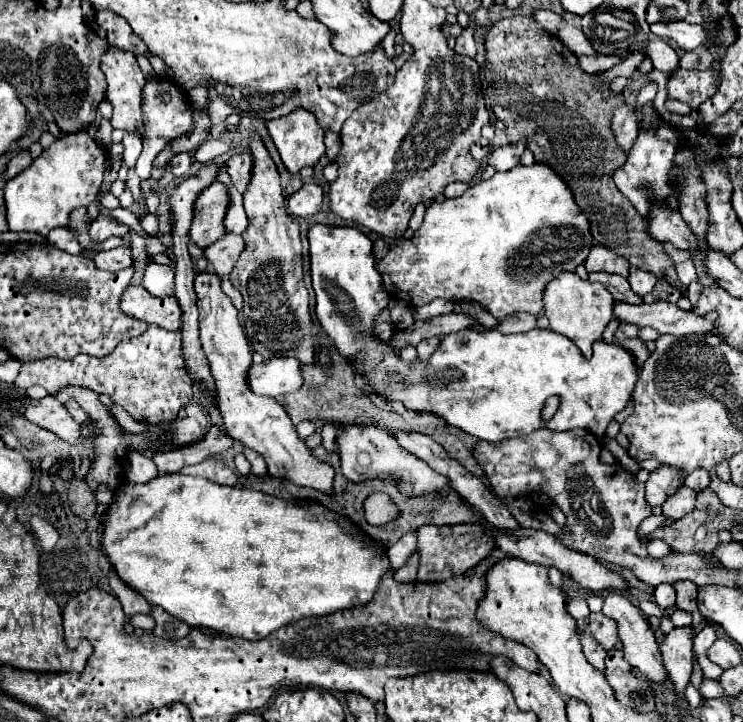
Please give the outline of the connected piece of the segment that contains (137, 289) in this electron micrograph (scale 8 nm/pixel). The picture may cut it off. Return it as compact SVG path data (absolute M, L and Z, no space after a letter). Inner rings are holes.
M129 286L121 294L121 312L143 320L147 324L157 324L165 330L181 328L181 310L175 298L153 298L143 290L143 286Z

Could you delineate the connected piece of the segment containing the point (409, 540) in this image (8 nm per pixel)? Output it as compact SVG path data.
M413 532L413 534L407 534L405 538L401 538L399 542L395 542L387 550L387 558L389 558L393 570L399 570L399 568L403 568L407 564L409 556L415 552L415 542L417 542L417 536Z

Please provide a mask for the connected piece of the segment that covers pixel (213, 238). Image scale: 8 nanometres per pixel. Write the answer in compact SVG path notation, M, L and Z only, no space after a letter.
M213 182L209 188L205 188L195 206L193 226L191 226L191 240L199 248L207 248L213 242L217 242L227 230L223 226L223 218L229 208L229 192L225 184Z

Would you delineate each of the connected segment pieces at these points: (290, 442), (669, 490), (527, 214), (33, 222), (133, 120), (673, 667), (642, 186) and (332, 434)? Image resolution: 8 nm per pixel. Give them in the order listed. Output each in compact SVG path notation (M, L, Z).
M199 272L195 276L195 294L199 310L201 344L211 364L211 374L217 382L219 412L225 420L227 434L243 446L257 450L269 466L269 476L287 480L297 486L315 488L323 494L333 494L333 466L317 460L307 448L305 440L299 438L289 414L273 398L261 398L245 386L245 370L251 366L251 350L245 332L239 322L239 312L231 298L221 290L219 276L215 272Z
M659 466L651 472L645 484L645 500L651 506L661 506L669 496L673 496L685 482L685 472L675 466Z
M517 164L509 172L497 172L493 178L469 186L459 198L427 206L425 218L413 238L395 242L387 258L377 262L377 272L387 292L393 298L399 296L409 306L423 306L435 298L445 298L451 302L477 302L499 320L515 312L537 316L543 310L545 286L561 272L575 272L587 258L591 246L589 220L577 210L565 182L549 166Z
M85 130L63 134L47 150L43 150L27 170L7 182L5 204L9 230L47 236L53 228L67 226L73 208L87 206L97 198L105 170L107 150L95 138L91 138Z
M107 46L105 56L101 58L101 70L107 78L105 98L113 106L111 124L113 128L121 128L127 132L141 132L141 90L145 86L145 76L131 52L125 52L115 46Z
M691 626L673 628L661 644L665 668L671 676L671 682L675 686L677 696L683 696L685 686L689 684L691 670L693 670L691 646L693 646L693 628Z
M659 124L655 130L647 130L641 126L635 144L629 150L629 158L625 166L615 170L613 174L615 186L621 190L621 194L625 194L633 202L633 206L643 218L647 218L647 212L651 206L649 192L653 192L657 198L667 198L675 194L675 190L671 190L669 186L669 170L673 166L673 156L677 146L679 146L679 132L669 124Z
M327 422L327 424L323 426L323 430L321 430L321 436L323 436L323 446L325 446L327 450L335 450L337 428L339 428L339 426L335 426L335 422Z

